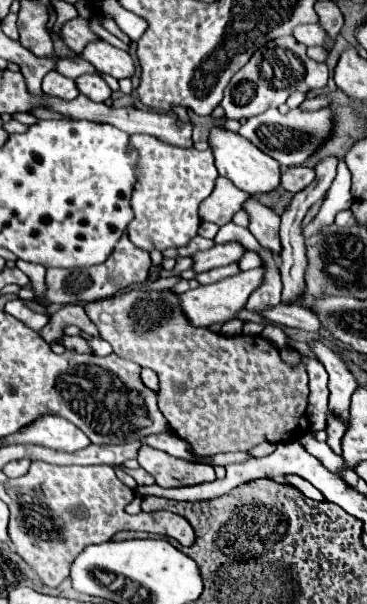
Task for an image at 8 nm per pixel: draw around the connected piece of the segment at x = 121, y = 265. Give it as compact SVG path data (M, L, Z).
M124 231L120 243L116 245L112 255L104 263L92 265L92 267L74 267L74 269L48 269L48 273L46 273L48 289L46 289L46 297L44 299L50 301L50 303L60 303L60 305L74 305L78 301L110 299L118 291L126 289L128 285L144 283L148 279L150 267L152 267L150 253L138 249L128 239L128 233Z

